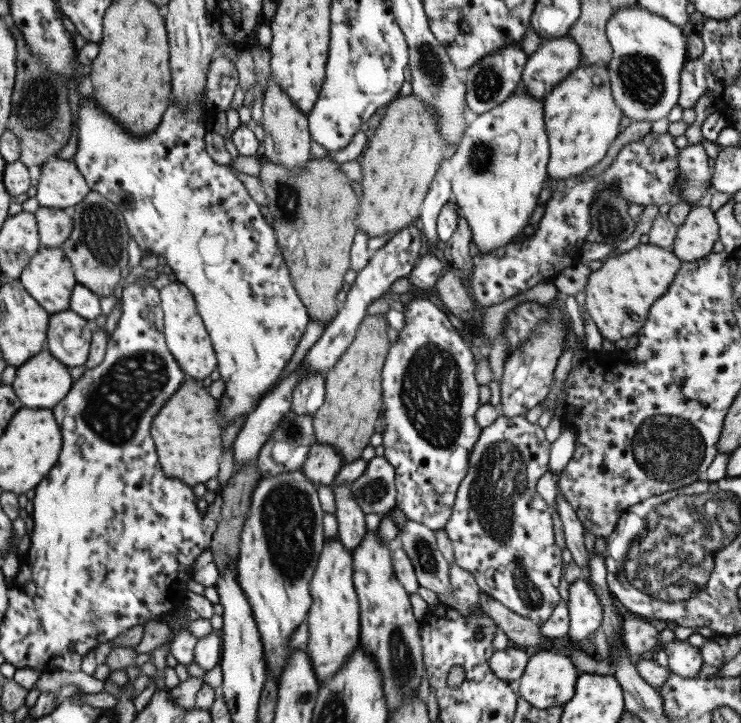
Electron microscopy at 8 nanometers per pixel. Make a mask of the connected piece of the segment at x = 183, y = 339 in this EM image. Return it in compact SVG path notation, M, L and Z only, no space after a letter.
M178 280L160 289L158 313L167 348L180 365L182 372L185 372L187 378L195 379L197 382L208 378L216 370L218 363L208 331L198 314L196 302L190 290Z

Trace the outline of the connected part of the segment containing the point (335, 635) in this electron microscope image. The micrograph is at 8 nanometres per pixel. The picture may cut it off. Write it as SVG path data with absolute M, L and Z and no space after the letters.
M338 537L325 541L316 570L309 582L313 599L308 611L309 639L305 649L319 684L343 667L352 651L360 644L360 607L353 576L353 558L348 549Z

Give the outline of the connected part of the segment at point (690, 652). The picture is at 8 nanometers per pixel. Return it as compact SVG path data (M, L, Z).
M673 639L672 643L668 643L665 652L671 672L682 678L698 677L703 665L700 649L684 640Z

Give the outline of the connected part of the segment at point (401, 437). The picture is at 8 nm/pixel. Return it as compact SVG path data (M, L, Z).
M414 299L409 304L400 308L404 314L405 324L402 331L399 332L399 340L391 344L388 357L383 366L382 388L383 388L383 405L380 410L378 420L384 425L383 446L385 448L384 458L395 468L395 489L397 490L397 506L409 520L425 524L430 530L444 529L450 515L453 511L457 490L461 480L466 476L469 469L469 458L476 441L479 439L482 428L476 422L476 412L480 408L481 402L478 399L479 384L475 379L476 360L472 354L469 345L464 342L462 336L456 328L452 326L448 316L427 299Z

